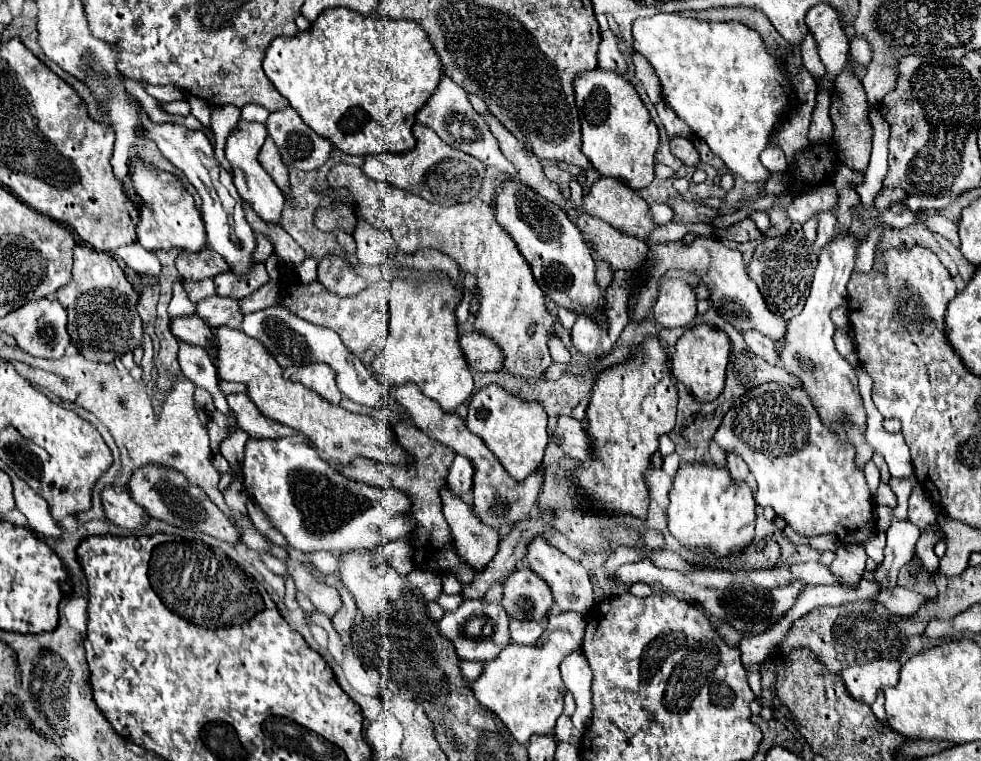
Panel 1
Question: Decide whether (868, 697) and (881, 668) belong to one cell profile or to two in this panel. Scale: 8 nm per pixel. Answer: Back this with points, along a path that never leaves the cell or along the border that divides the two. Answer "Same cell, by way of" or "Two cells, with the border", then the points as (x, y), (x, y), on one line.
Same cell, by way of (868, 681)

